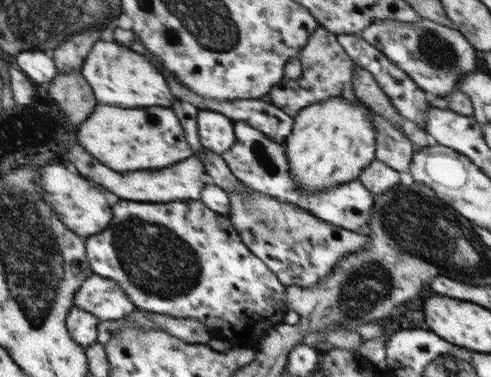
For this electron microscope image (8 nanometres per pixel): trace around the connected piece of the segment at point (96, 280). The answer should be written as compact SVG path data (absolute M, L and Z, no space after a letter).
M96 274L85 280L74 300L74 306L94 313L100 322L120 320L137 309L118 281Z

